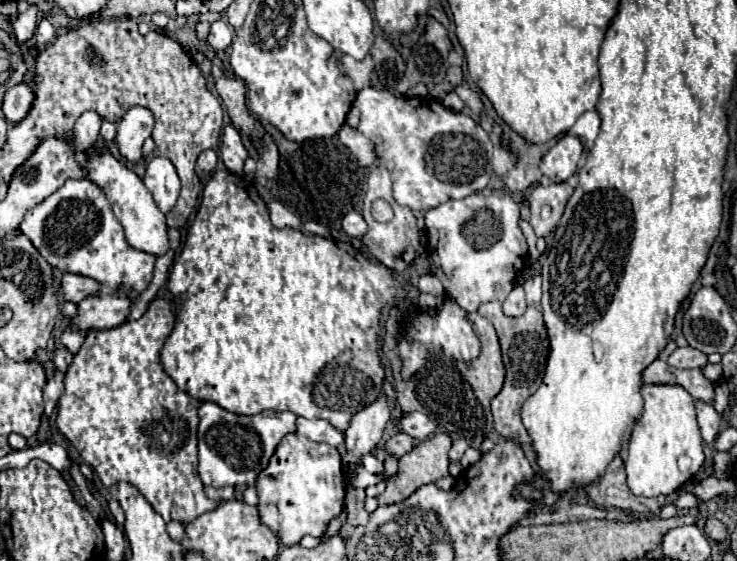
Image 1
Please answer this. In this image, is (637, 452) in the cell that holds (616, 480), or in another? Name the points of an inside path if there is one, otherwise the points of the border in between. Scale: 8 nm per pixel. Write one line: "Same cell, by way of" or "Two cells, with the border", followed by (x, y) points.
Two cells, with the border (624, 455), (627, 484), (634, 495), (641, 498), (656, 498), (659, 496), (667, 496), (669, 498)

